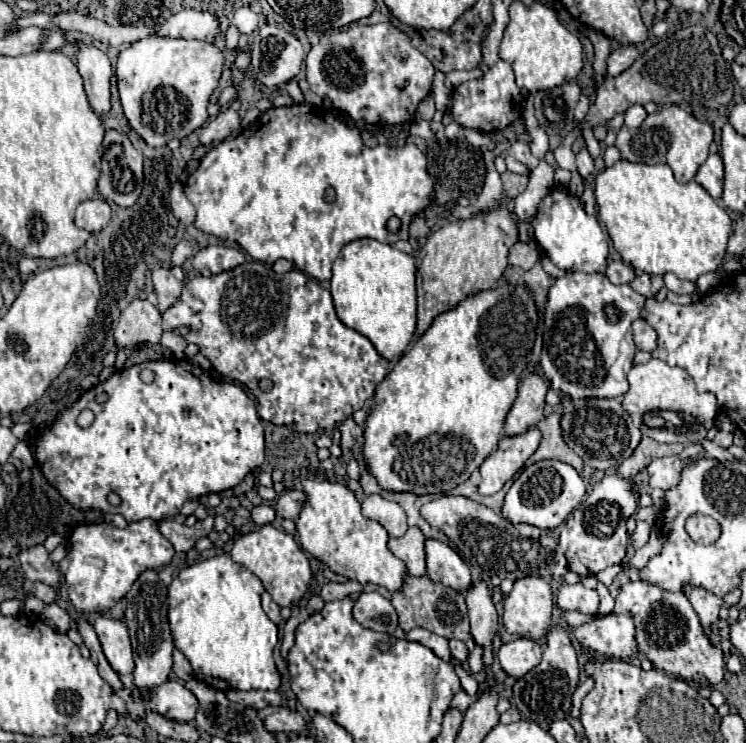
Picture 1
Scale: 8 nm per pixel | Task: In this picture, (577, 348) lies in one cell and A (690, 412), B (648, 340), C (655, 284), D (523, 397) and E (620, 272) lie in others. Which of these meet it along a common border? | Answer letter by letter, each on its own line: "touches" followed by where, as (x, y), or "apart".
A: touches (627, 381)
B: touches (632, 333)
C: touches (638, 292)
D: touches (545, 379)
E: touches (613, 282)

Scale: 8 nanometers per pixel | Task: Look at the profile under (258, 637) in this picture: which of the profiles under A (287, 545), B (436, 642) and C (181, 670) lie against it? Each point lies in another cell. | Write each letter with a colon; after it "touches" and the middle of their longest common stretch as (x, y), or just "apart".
A: touches (249, 571)
B: apart
C: touches (187, 660)

